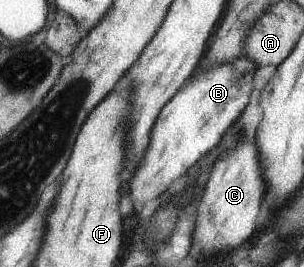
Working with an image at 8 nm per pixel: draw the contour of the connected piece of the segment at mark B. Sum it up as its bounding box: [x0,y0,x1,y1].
[129,56,258,213]

